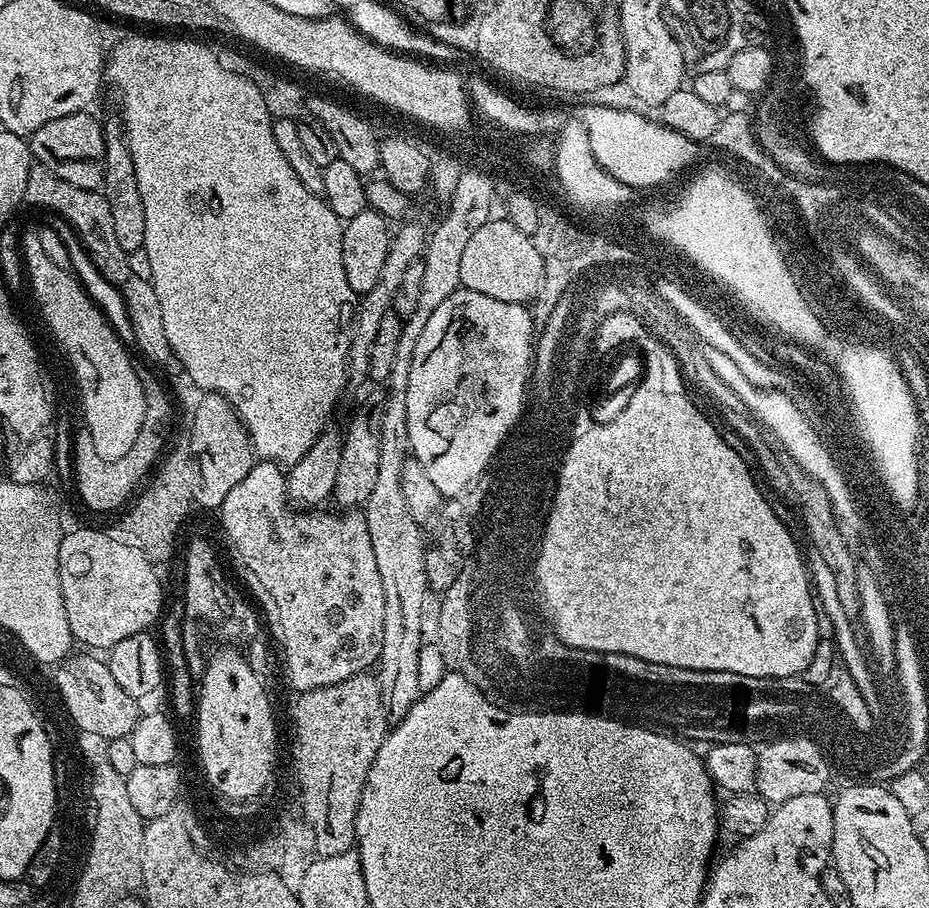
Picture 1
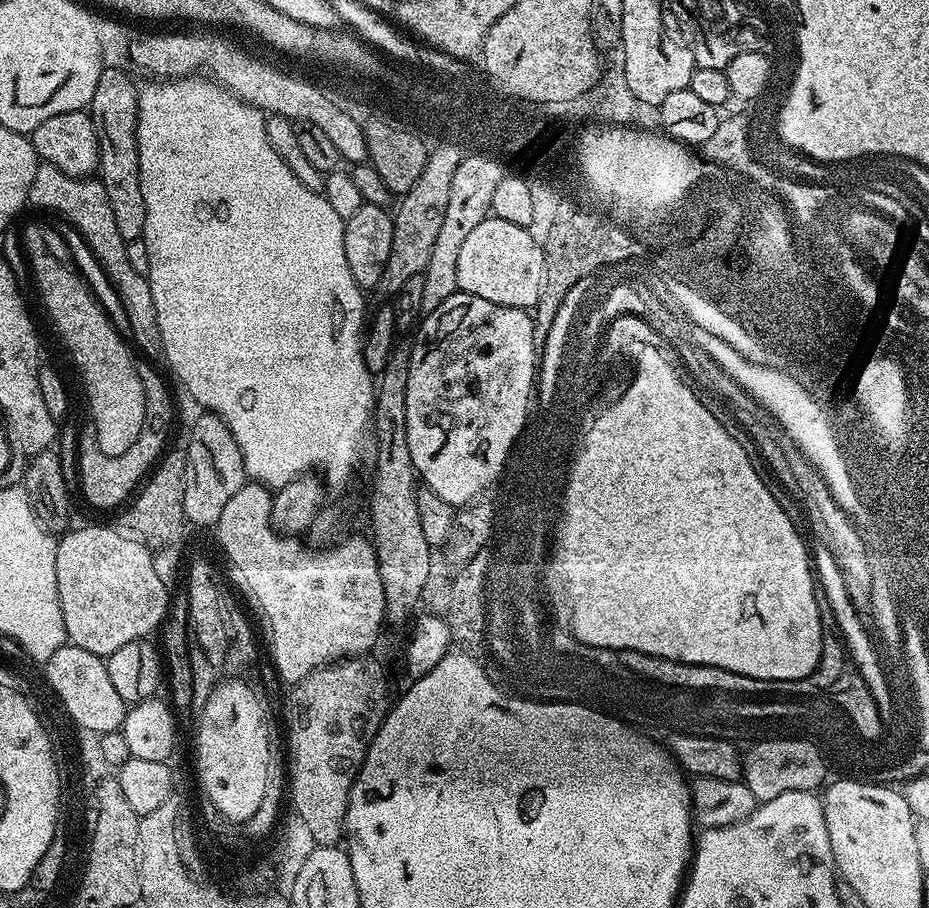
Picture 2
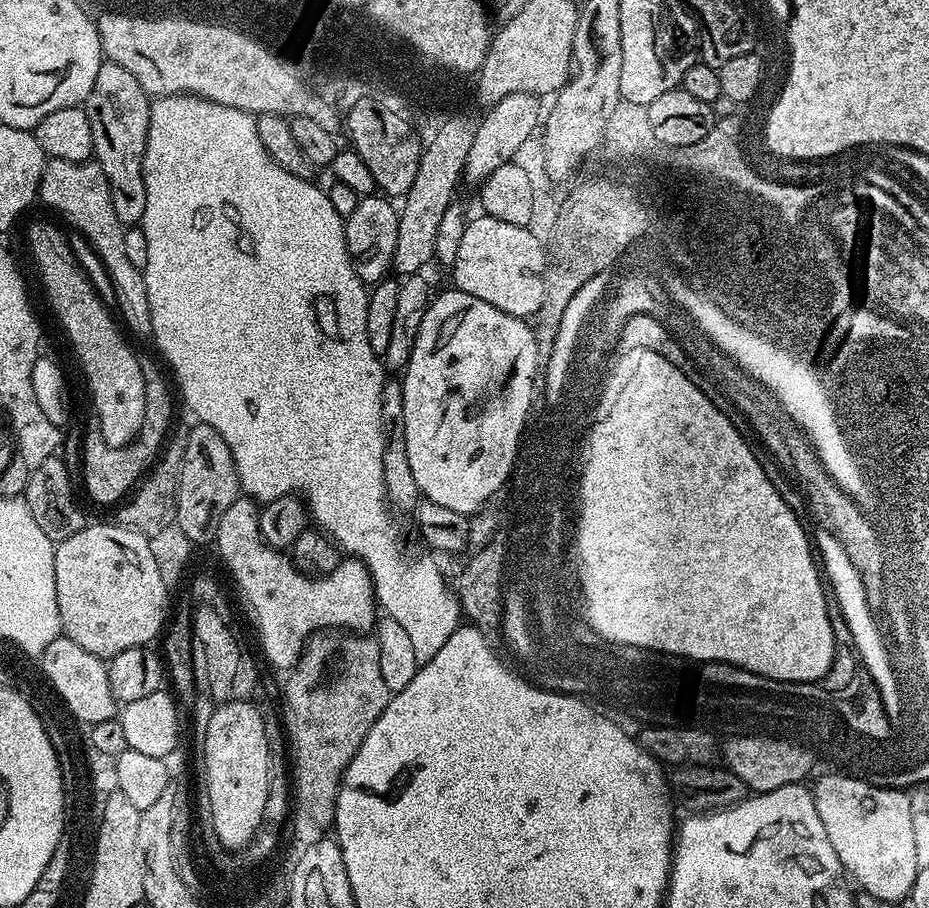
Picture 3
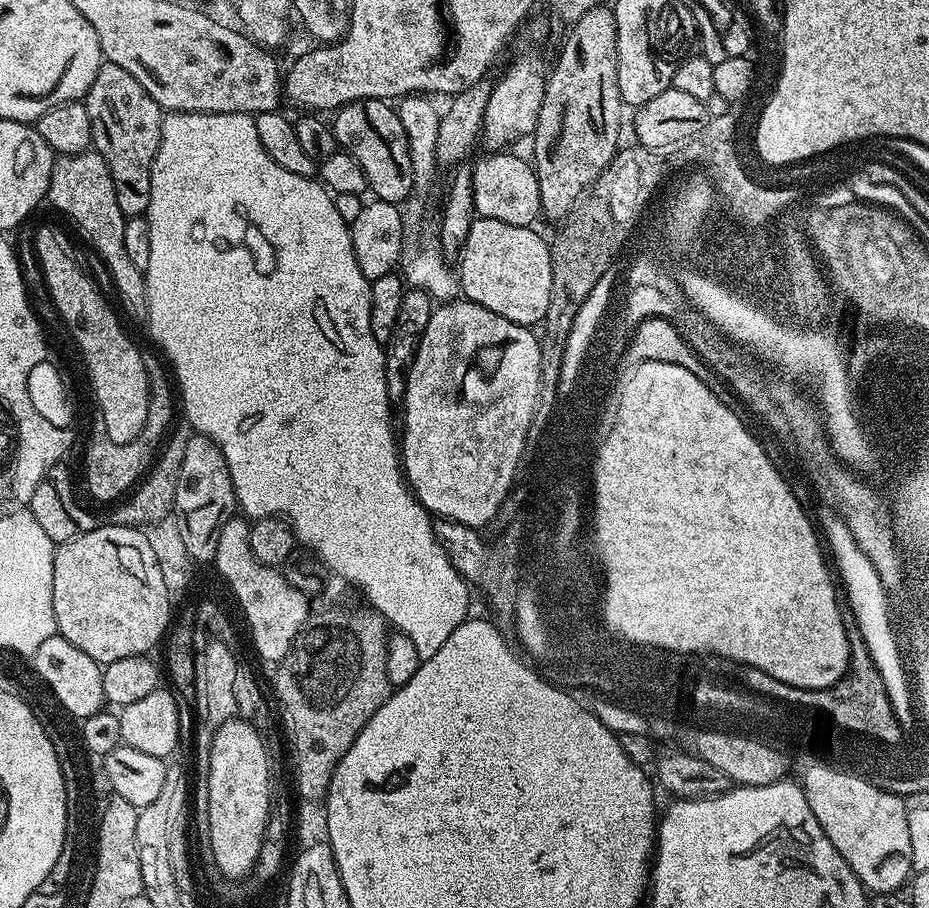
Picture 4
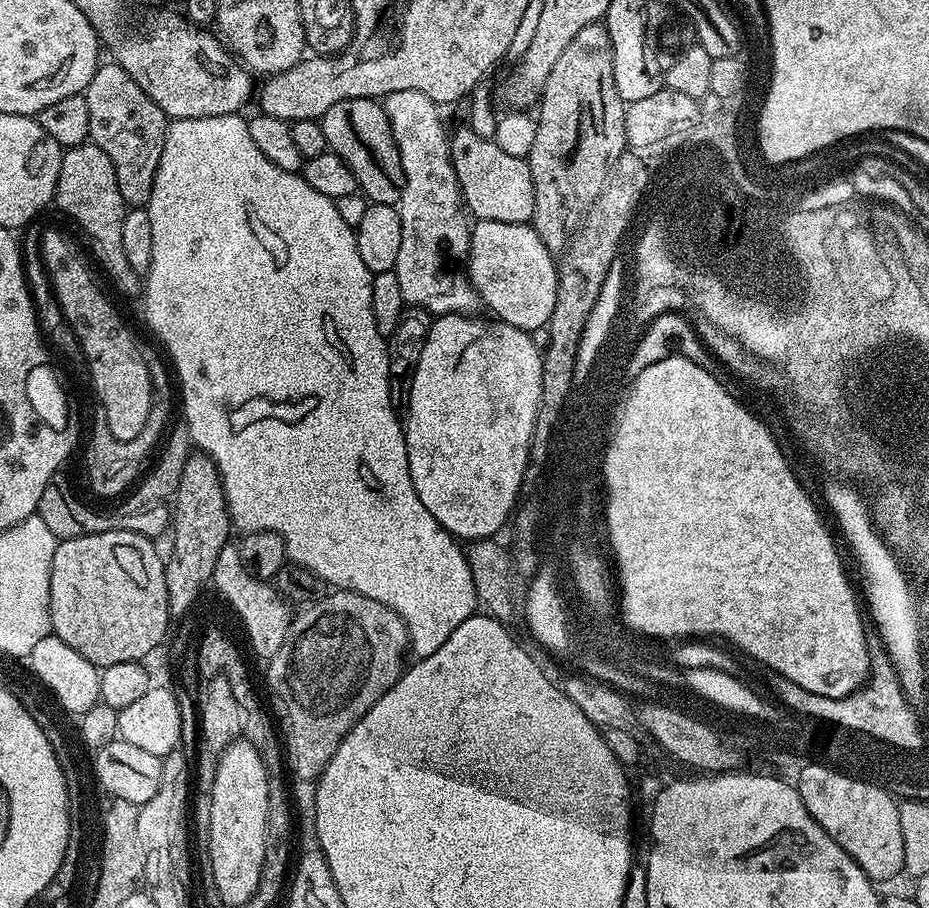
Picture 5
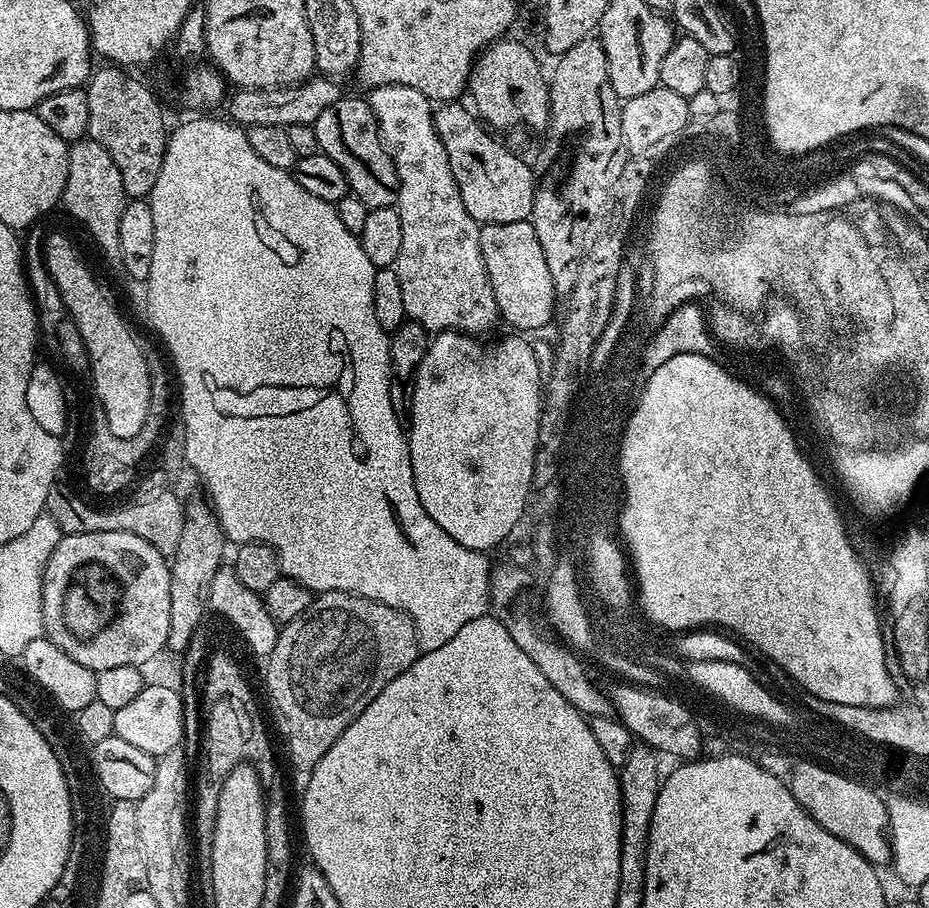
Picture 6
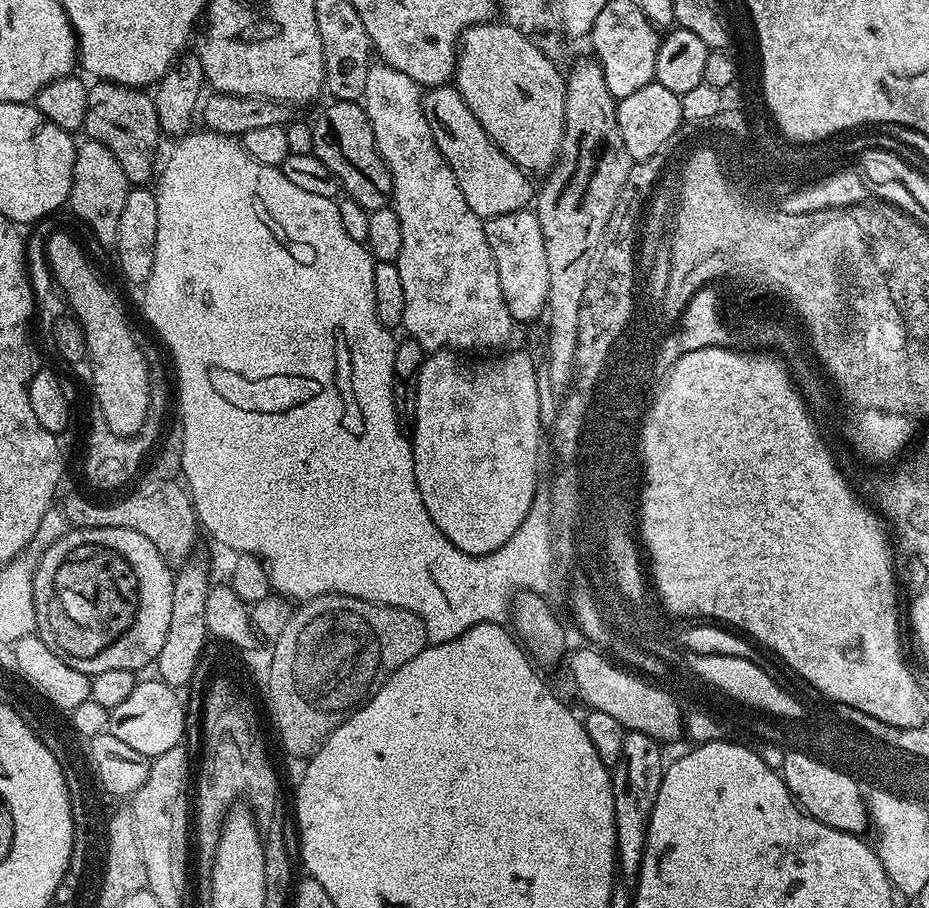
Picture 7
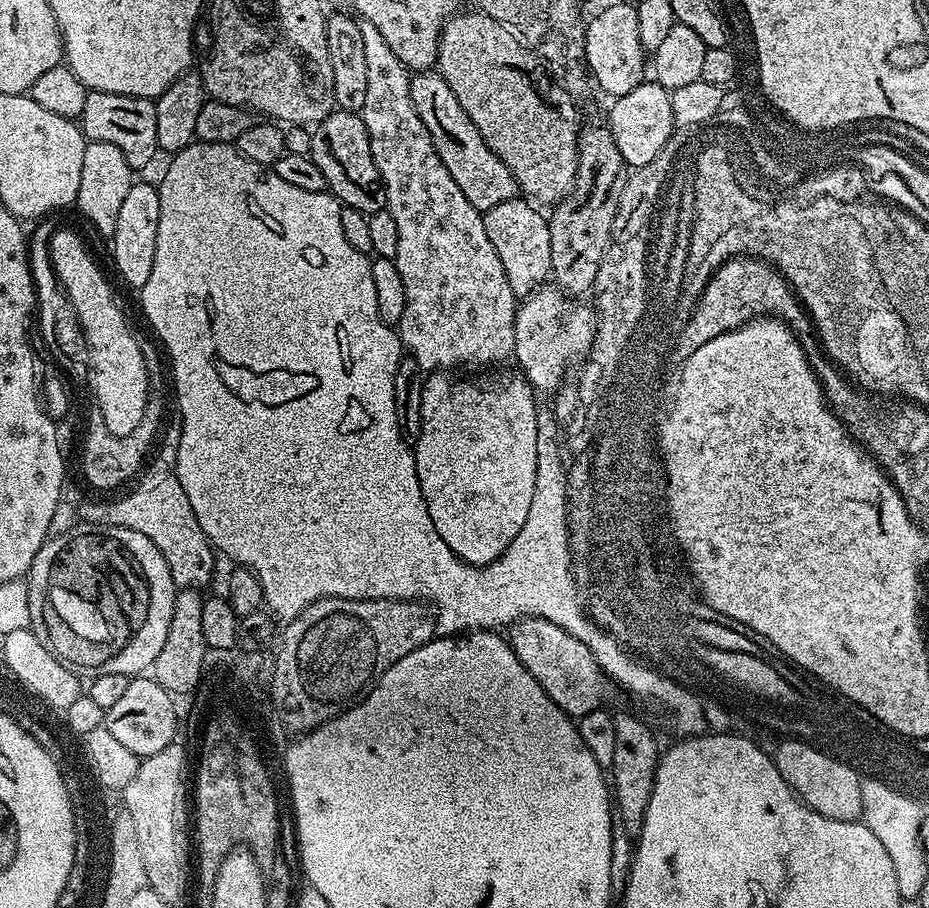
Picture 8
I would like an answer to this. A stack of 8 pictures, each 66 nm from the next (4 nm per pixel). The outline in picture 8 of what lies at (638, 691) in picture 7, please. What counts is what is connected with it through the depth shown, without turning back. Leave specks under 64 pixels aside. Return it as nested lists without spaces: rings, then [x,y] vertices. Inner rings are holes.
[[[524,617],[509,627],[508,641],[515,656],[529,670],[550,699],[568,716],[579,718],[601,707],[606,677],[594,654],[582,642],[554,622],[540,617]]]

